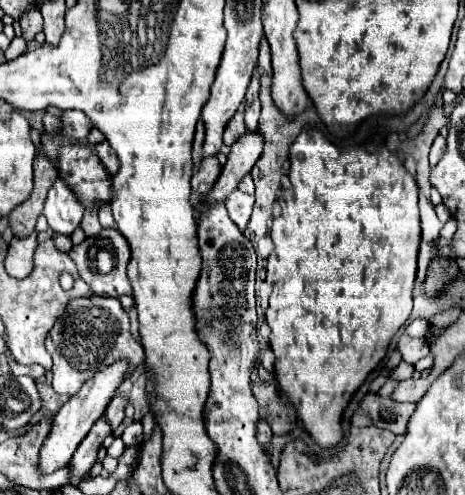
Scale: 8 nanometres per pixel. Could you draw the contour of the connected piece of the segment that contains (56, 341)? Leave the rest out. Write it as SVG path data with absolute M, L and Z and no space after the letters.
M89 296L75 298L65 306L61 318L55 320L47 334L45 348L53 358L53 390L63 396L75 396L79 388L95 376L95 372L117 360L129 360L131 366L143 362L143 348L131 336L129 316L117 298Z

